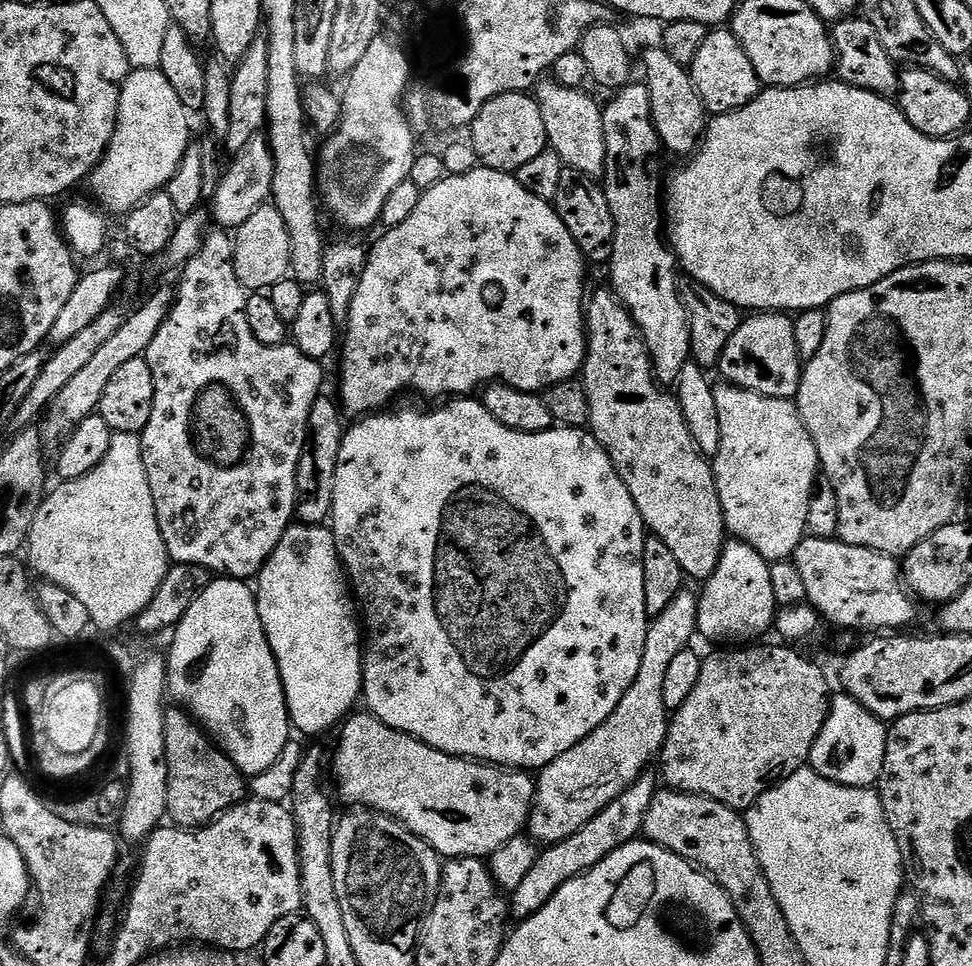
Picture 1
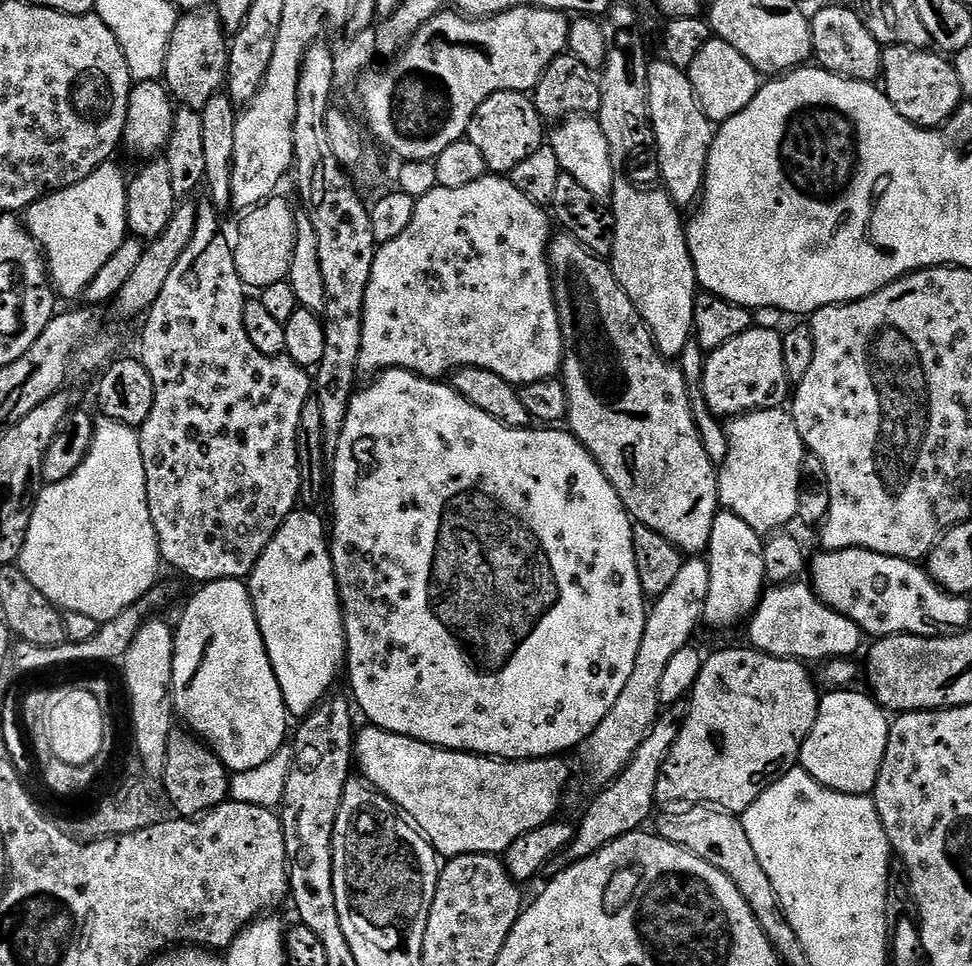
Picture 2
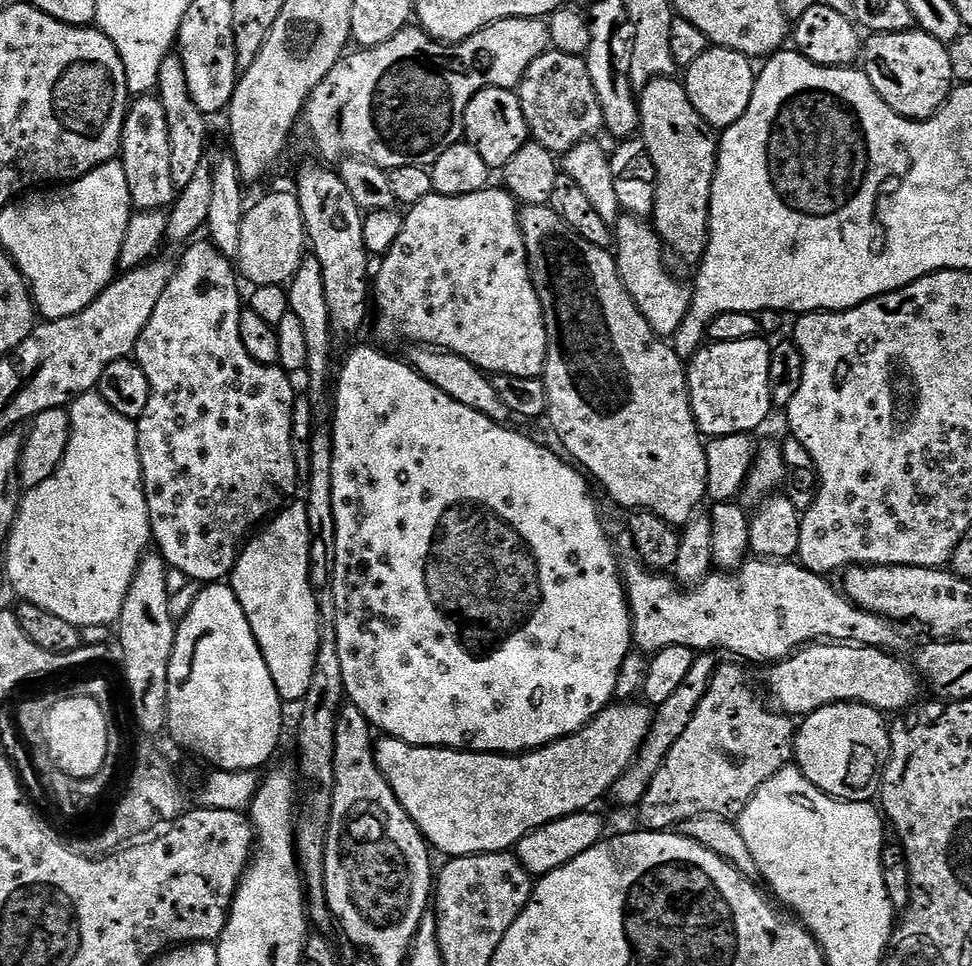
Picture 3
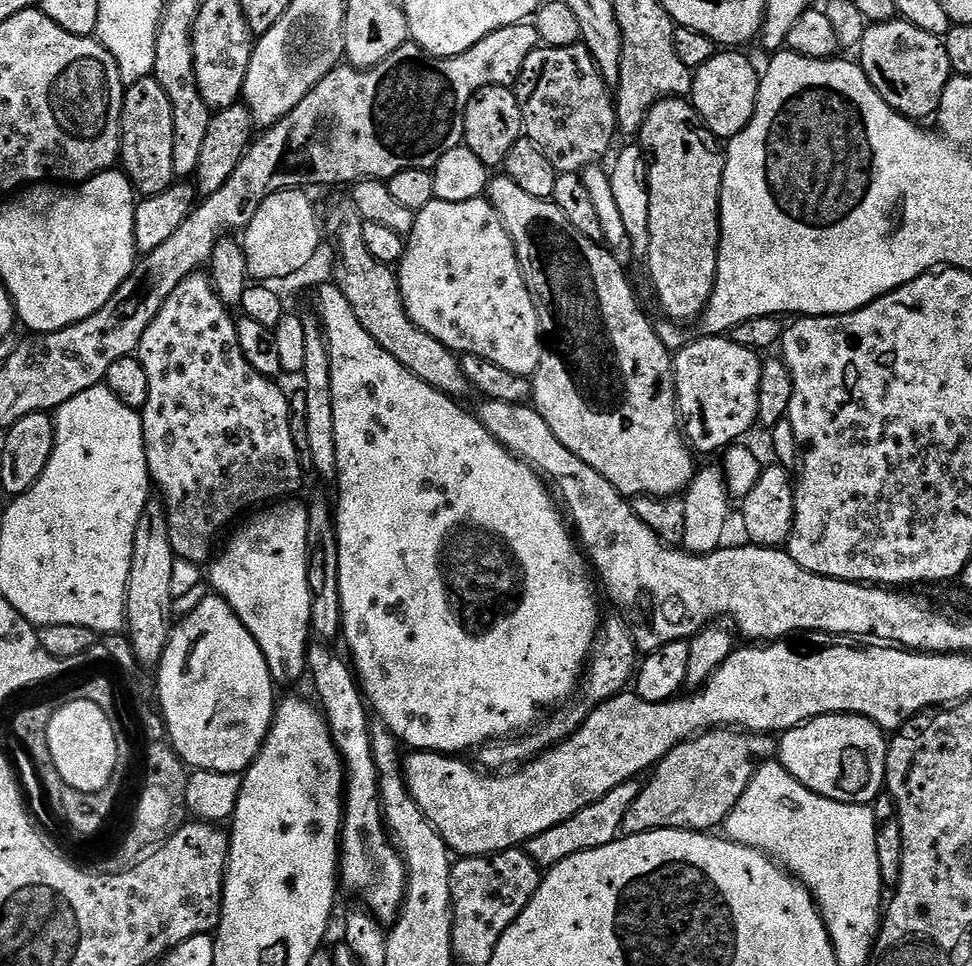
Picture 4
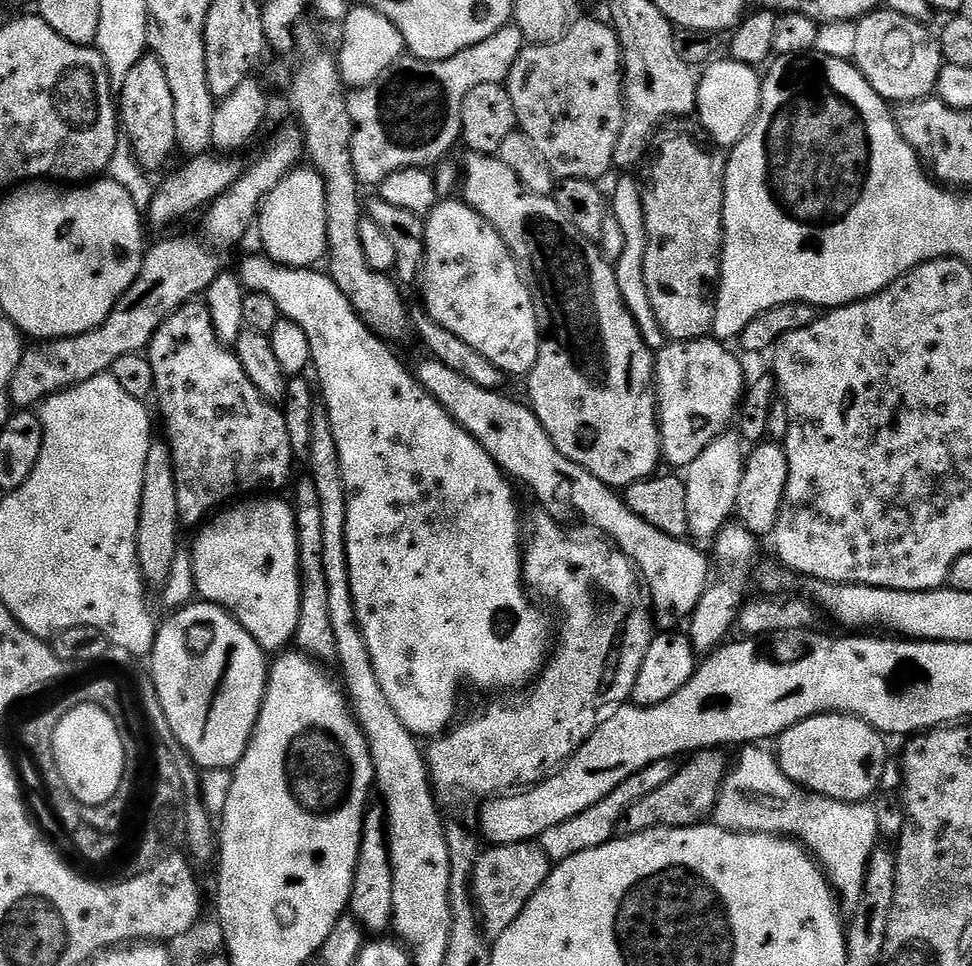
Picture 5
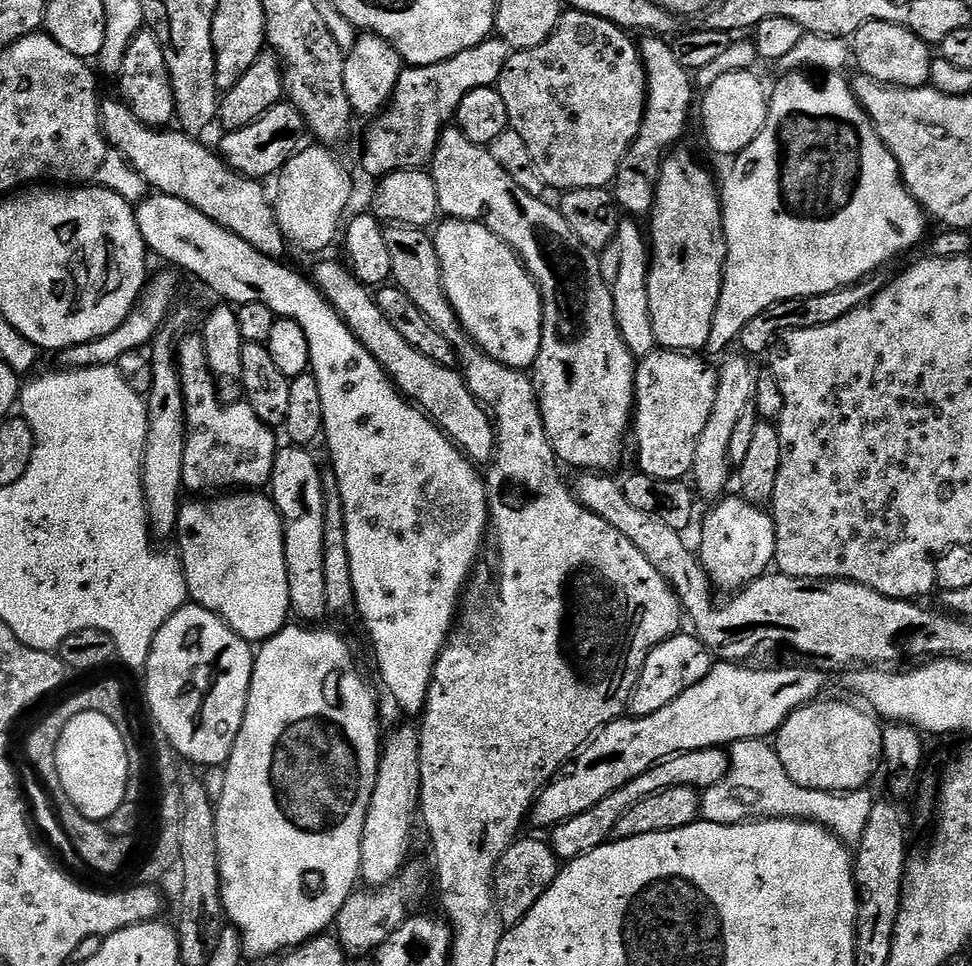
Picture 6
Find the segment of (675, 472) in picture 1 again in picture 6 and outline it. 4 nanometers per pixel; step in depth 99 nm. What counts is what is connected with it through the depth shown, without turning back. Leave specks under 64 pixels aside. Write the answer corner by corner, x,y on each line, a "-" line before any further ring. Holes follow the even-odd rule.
455,126
445,128
440,135
440,140
436,144
436,149
430,161
430,171
434,178
434,190
438,190
438,206
441,213
454,220
479,220
480,223
485,224
499,240
506,242
516,251
516,255
520,257
524,264
524,269
532,275
533,282
538,286
542,298
544,317
542,318
542,346
538,350
538,358
534,365
534,383
536,385
536,397
540,403
542,422
546,426
546,438
554,450
557,461
564,466
569,464
570,467
576,468
575,470
607,473
619,462
620,455
624,452
624,435
629,435
632,427
636,406
636,365
638,360
637,357
632,355
631,350
626,346
626,342
620,336
618,322
615,320
612,289
600,273
599,255
578,244
578,238
574,235
574,230
570,230
566,218
562,218
559,207
552,205
551,208
546,202
547,199
526,194
526,190
522,190
522,186
518,186
514,182
514,178
510,178
510,174
506,174
506,170
502,170
502,166
498,166
498,162
494,162
494,158
489,154
487,147
472,144
470,138
463,136
460,129

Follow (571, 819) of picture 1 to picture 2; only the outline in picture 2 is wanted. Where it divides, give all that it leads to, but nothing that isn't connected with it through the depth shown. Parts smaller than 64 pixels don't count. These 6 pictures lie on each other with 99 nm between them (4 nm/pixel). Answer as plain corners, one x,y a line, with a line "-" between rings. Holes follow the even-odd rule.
685,559
682,571
676,575
670,590
655,597
653,604
656,605
647,609
648,621
644,627
642,642
638,645
638,658
634,658
634,671
618,697
618,702
614,702
613,708
610,709
610,714
602,718
594,734
590,734
578,749
578,755
588,767
588,780
593,784
593,789
608,787
618,774
622,774
622,770
634,758
648,731
656,724
656,718
662,711
658,698
658,682
662,682
662,674
670,658
674,658
678,650
693,643
692,635
704,619
709,587
710,570
707,559

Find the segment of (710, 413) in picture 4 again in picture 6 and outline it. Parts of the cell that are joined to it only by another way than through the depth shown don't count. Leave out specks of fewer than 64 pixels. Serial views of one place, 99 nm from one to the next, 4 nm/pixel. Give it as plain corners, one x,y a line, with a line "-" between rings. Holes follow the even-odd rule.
655,350
643,357
636,365
636,406
634,409
634,419
631,431
636,432
636,448
640,453
636,460
640,463
639,471
645,476
662,478
663,480
684,480
691,473
692,463
694,462
694,450
698,450
698,438
702,438
702,430
706,430
706,422
710,419
710,410
714,410
714,398
718,395
718,372
715,367
712,368
706,361
700,360
699,355
686,352
669,352
667,350

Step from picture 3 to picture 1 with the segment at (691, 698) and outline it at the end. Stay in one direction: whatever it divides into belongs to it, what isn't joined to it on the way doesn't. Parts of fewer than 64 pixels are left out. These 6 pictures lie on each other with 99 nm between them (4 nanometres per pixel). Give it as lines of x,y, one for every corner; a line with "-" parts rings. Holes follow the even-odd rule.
639,776
624,793
614,798
614,802
594,814
594,818
590,818
590,822
586,822
586,826
582,826
578,834
570,834
570,838
547,845
541,851
538,862
534,862
534,867
526,874
526,879
519,884
518,890
510,894
510,916
513,921
527,920
538,910
542,910
542,906
546,906
546,902
550,902
550,898
554,898
554,894
562,890
566,882
570,882
570,878
578,878
589,872
611,852
626,846
643,833
646,810
650,810
650,802
654,802
654,794
658,790
657,777
652,776

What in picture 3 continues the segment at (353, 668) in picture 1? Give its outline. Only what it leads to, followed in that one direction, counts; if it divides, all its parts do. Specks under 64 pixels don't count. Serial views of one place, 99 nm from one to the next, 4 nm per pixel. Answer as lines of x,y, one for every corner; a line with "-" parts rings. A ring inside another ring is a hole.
292,502
281,508
245,543
240,550
240,557
236,559
236,565
232,567
230,586
246,614
246,622
250,622
254,638
266,658
266,666
270,666
270,678
274,678
274,686
278,686
278,694
281,700
285,702
303,701
306,690
310,690
310,678
314,678
314,662
320,645
320,601
316,589
312,587
312,579
310,578
310,521
306,519
306,506
302,502

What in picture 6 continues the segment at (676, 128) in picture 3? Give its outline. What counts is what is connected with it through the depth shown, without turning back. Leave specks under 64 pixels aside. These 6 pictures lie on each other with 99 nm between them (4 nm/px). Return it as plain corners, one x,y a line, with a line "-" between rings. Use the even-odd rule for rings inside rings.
681,150
673,151
671,154
664,157
664,165
660,168
660,177
656,183
656,201
652,207
650,213
650,221
652,220
652,236
650,232
650,259
648,262
648,294
649,294
649,316
650,322
653,324
654,338
656,339
657,345
661,349
669,352
686,352
689,354
700,354
703,353
703,348
707,349
712,343
712,327
714,326
714,314
718,310
718,298
720,297
720,291
722,290
722,282
724,281
724,263
726,262
726,254
728,253
728,247
726,246
726,238
724,237
724,209
722,207
722,196
718,191
718,184
712,181
712,176
695,160
692,156
687,156
686,153
680,152

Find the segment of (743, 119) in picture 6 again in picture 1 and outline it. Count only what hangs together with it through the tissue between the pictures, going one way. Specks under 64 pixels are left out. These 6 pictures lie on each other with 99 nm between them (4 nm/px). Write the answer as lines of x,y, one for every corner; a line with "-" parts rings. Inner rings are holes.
731,30
709,31
706,42
702,42
702,47
690,65
690,71
694,86
704,103
705,113
712,116
721,116
746,106
762,90
754,62
746,58
746,50
742,50

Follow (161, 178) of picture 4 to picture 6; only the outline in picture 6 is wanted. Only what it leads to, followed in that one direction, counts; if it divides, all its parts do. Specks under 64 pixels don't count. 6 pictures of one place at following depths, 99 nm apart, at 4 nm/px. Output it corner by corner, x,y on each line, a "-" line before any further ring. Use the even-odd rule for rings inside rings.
141,30
130,42
126,49
126,58
122,58
122,70
118,77
120,83
119,99
138,118
138,122
145,124
148,128
163,129
173,123
176,114
176,103
174,102
174,86
170,86
170,70
166,70
166,54
162,54
162,42
150,31

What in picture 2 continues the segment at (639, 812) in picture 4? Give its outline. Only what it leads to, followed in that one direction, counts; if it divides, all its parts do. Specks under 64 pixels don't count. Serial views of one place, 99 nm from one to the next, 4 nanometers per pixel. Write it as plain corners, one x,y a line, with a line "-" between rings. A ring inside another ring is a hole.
751,646
744,648
720,648
711,657
705,659
702,670
698,674
698,682
694,682
692,691
687,697
688,712
683,713
680,733
658,774
658,786
656,787
656,798
661,805
668,804
671,800
681,800
679,803
684,806
694,804
707,804
723,808
725,812
733,814
743,814
752,803
765,792
773,782
780,776
785,776
787,772
800,763
800,751
810,734
814,730
814,722
818,718
820,709
821,689
816,689
816,684
812,681
812,676
808,673
809,665
803,660
791,660
781,656
771,656
765,652
759,652

